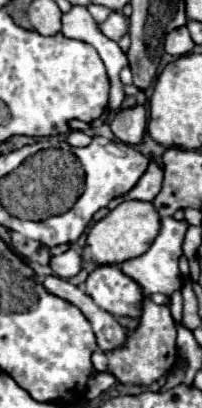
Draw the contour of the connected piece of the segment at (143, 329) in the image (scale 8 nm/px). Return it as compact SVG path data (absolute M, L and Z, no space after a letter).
M150 297L142 299L142 315L138 317L138 327L128 331L126 343L108 353L108 373L120 383L148 387L154 381L166 377L178 361L176 347L176 325L166 305L156 305Z

